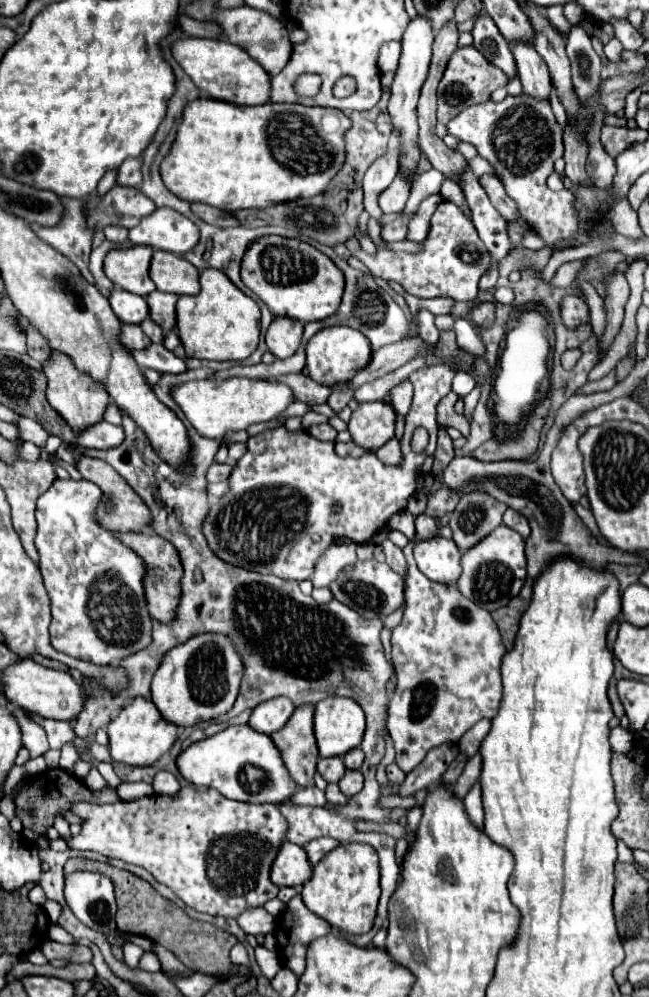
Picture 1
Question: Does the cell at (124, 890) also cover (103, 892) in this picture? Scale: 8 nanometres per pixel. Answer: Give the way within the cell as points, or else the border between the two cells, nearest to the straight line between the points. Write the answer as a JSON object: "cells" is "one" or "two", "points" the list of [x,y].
{"cells":"two","points":[[65,877],[70,876],[73,872],[87,871],[103,874],[103,876],[109,878],[114,884],[117,905],[117,928],[121,932],[149,939]]}

